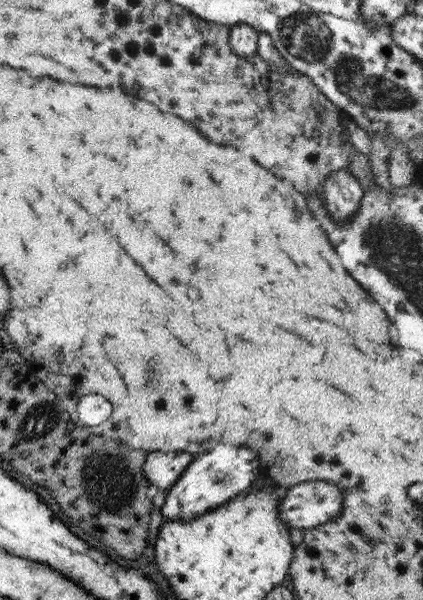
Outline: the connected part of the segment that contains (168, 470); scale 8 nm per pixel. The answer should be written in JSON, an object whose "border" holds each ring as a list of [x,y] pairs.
{"border":[[[148,452],[141,467],[141,475],[159,490],[169,490],[181,476],[193,455],[185,452]]]}

